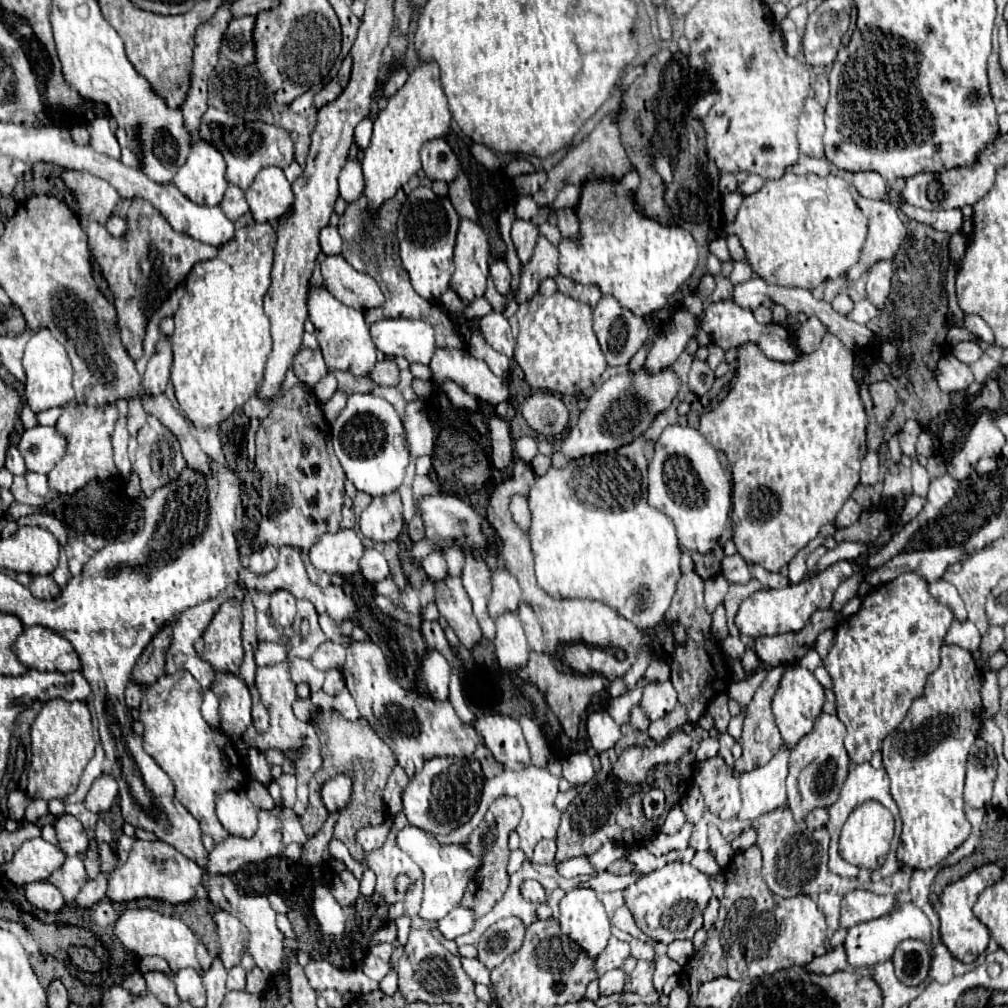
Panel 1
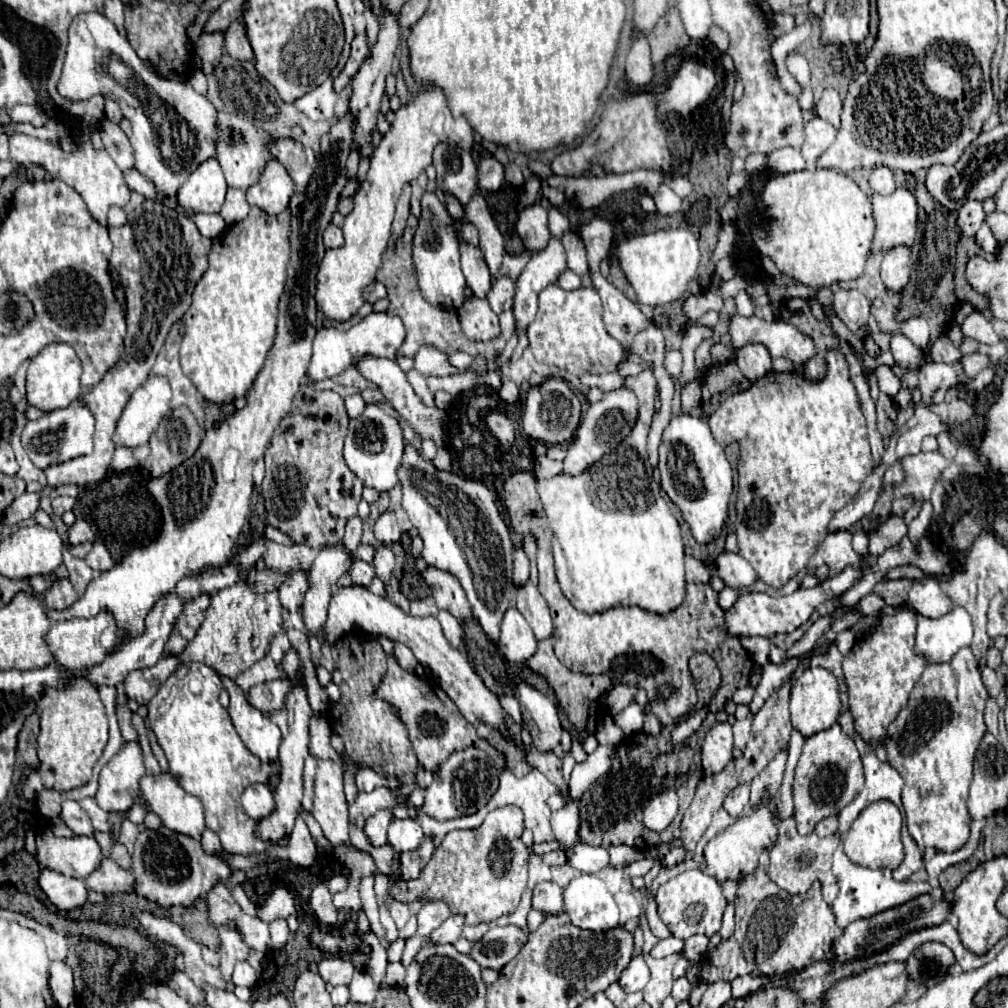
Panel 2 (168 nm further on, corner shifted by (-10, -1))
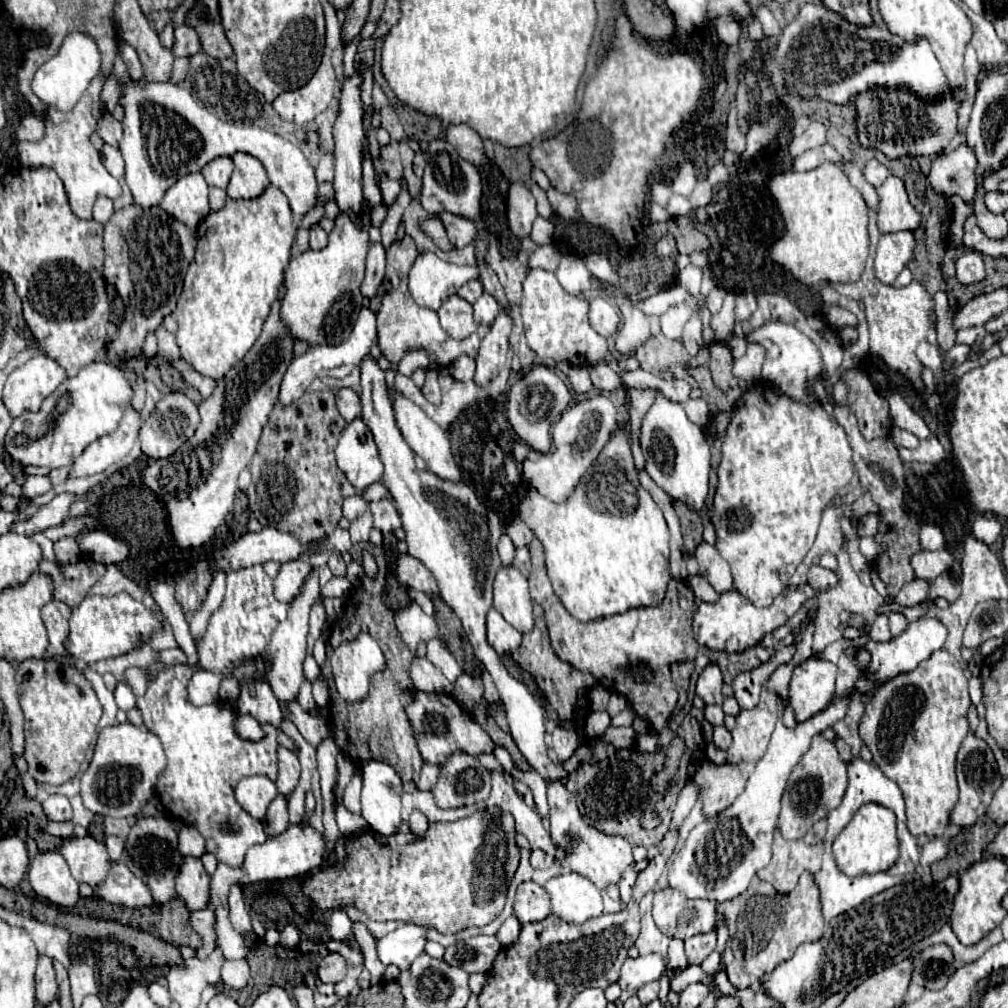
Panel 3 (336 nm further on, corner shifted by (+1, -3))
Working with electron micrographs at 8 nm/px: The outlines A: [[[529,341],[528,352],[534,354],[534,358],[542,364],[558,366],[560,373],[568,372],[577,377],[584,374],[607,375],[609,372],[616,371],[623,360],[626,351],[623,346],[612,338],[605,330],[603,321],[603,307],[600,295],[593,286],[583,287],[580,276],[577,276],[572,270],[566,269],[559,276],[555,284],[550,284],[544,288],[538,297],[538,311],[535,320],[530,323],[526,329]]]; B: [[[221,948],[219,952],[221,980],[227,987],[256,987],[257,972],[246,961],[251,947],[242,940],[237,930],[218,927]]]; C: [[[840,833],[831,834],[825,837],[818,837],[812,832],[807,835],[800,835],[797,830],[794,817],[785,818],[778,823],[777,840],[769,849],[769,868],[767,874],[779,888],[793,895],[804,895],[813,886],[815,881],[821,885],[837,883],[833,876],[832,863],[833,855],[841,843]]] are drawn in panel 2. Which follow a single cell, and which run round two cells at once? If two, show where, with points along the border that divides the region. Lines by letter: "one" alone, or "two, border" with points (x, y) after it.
A: two, border (555, 284), (569, 290), (582, 287)
B: two, border (245, 961), (240, 960), (233, 968), (231, 985)
C: one

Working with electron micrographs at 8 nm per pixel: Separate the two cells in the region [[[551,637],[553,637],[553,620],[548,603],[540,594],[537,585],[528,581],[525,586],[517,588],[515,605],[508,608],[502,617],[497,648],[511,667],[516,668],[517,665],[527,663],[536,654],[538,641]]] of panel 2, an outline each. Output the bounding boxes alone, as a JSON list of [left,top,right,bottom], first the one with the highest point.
[[514,582,553,641],[497,607,538,667]]

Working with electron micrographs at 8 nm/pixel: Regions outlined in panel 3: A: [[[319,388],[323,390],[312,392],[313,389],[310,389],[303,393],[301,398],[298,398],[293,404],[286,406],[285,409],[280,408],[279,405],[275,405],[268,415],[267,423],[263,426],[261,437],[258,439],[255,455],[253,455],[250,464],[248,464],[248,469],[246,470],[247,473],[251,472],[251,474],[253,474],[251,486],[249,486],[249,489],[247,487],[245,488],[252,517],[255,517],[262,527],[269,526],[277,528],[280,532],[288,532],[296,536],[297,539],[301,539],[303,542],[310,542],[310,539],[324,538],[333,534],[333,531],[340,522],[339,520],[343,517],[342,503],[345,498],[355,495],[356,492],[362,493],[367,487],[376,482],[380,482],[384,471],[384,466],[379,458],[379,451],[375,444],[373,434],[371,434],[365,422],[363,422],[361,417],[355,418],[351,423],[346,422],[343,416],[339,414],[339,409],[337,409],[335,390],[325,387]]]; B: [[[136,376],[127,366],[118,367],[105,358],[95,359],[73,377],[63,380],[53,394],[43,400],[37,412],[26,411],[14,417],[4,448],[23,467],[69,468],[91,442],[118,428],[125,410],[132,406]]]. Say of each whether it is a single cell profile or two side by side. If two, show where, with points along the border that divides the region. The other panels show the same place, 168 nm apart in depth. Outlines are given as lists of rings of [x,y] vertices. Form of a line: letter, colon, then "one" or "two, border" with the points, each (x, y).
A: two, border (348, 423), (340, 433), (333, 452), (336, 466), (356, 491)
B: one

